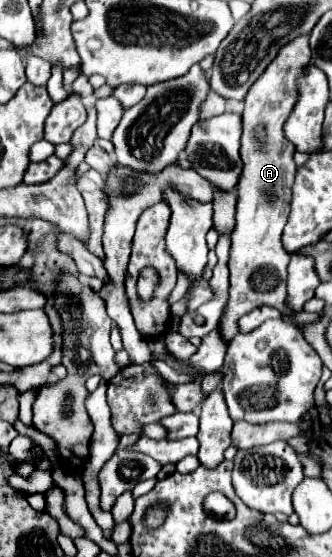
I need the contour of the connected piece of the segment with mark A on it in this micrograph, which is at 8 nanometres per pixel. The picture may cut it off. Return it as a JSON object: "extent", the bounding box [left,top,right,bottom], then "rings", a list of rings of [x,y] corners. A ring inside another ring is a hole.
{"extent":[220,36,310,340],"rings":[[[308,36],[294,38],[290,44],[282,46],[278,56],[272,60],[272,64],[266,68],[266,72],[254,82],[248,96],[244,98],[244,134],[242,134],[242,160],[244,160],[244,172],[238,182],[238,210],[236,210],[236,228],[232,232],[232,246],[230,246],[230,300],[224,318],[220,320],[222,336],[226,340],[232,340],[238,334],[238,318],[252,312],[260,306],[272,306],[282,316],[292,318],[296,312],[292,312],[286,306],[288,292],[286,292],[286,266],[290,262],[288,252],[282,246],[282,230],[288,220],[290,212],[290,188],[296,174],[294,164],[294,144],[284,138],[282,126],[286,118],[290,116],[294,102],[296,102],[296,78],[304,72],[304,68],[310,64],[310,48],[308,48]]]}

